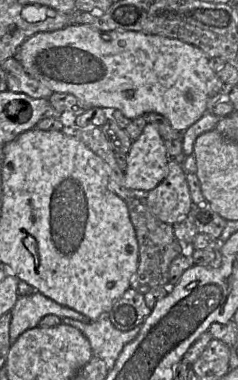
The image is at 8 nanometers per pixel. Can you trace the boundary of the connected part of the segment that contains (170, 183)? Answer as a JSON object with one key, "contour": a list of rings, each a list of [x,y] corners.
{"contour":[[[169,161],[165,179],[145,194],[145,204],[164,223],[174,225],[193,208],[185,174],[182,164]]]}

